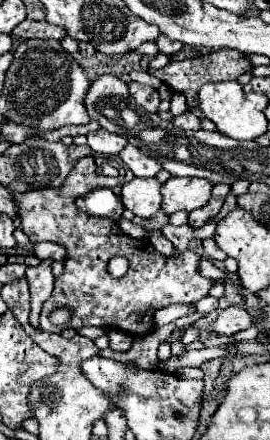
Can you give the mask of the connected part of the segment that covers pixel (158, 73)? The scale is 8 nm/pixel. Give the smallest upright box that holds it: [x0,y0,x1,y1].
[149,48,253,106]

